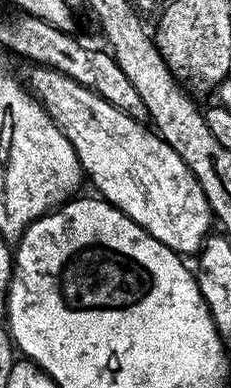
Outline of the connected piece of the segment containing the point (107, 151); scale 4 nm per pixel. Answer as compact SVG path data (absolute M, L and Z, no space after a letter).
M36 64L31 69L28 78L26 77L27 89L44 107L44 111L50 115L57 128L64 133L66 140L70 140L80 161L81 171L86 175L87 181L88 178L92 181L92 186L96 189L93 191L111 206L118 207L127 218L137 222L147 234L169 246L174 253L181 256L195 255L204 245L205 238L209 237L214 219L210 204L194 172L186 168L182 156L178 156L178 152L174 152L170 144L161 140L155 129L149 128L143 122L135 122L130 116L126 116L126 112L114 108L114 104L106 104L102 96L78 84L78 80L70 80L70 76L51 70L48 66Z

